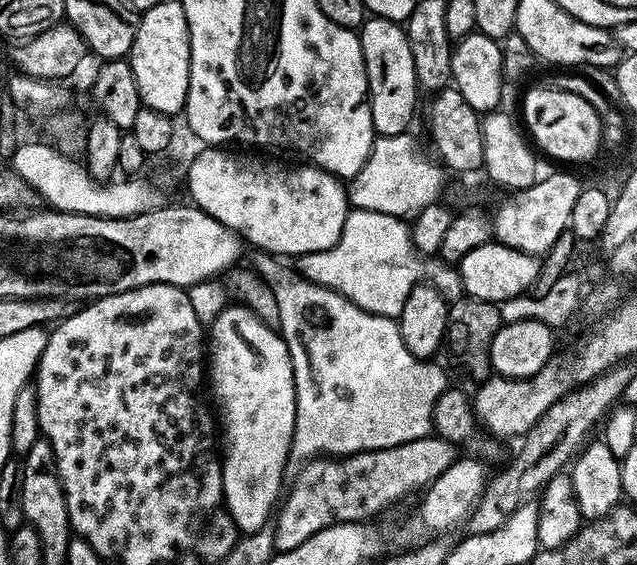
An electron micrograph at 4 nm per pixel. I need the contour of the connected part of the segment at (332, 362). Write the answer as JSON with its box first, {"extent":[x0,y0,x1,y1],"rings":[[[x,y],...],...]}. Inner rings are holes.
{"extent":[276,274,448,460],"rings":[[[291,274],[280,275],[276,283],[278,330],[292,356],[296,388],[296,424],[290,445],[291,459],[309,460],[359,454],[365,450],[387,450],[427,437],[432,430],[433,406],[448,388],[437,361],[414,358],[400,336],[395,319],[370,314],[342,294],[307,281],[302,274]]]}

